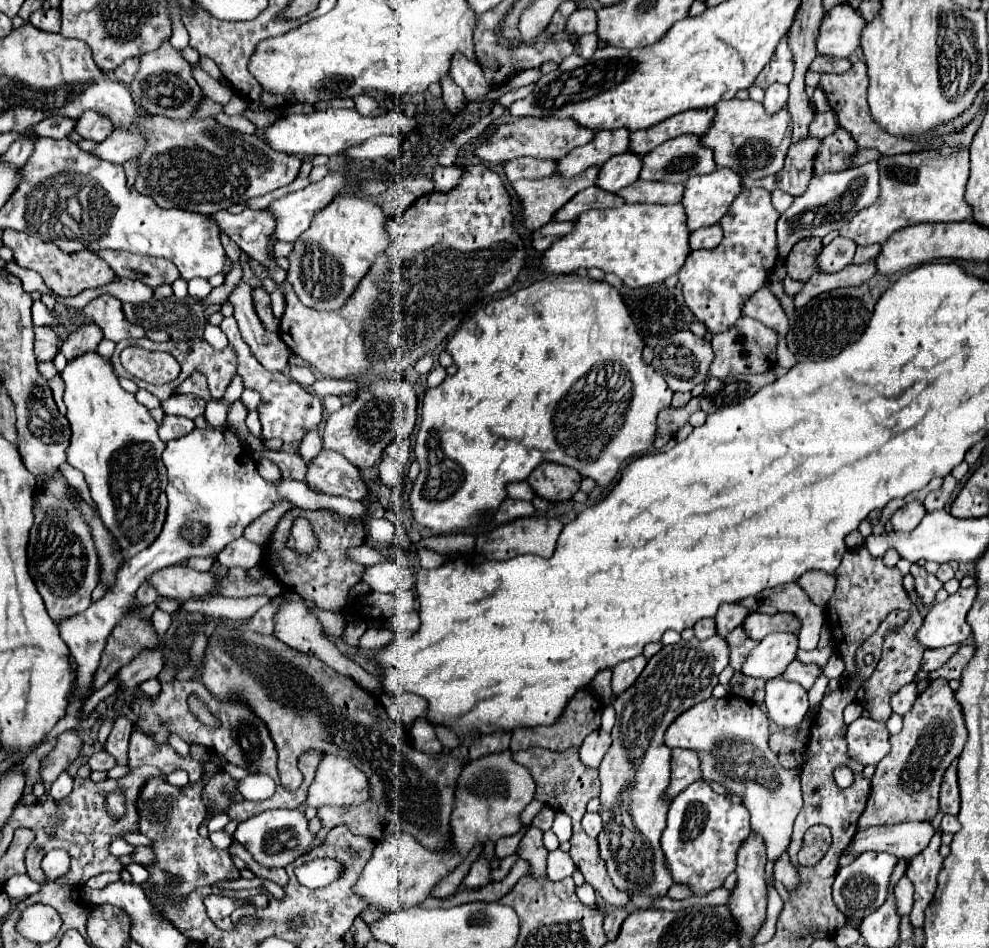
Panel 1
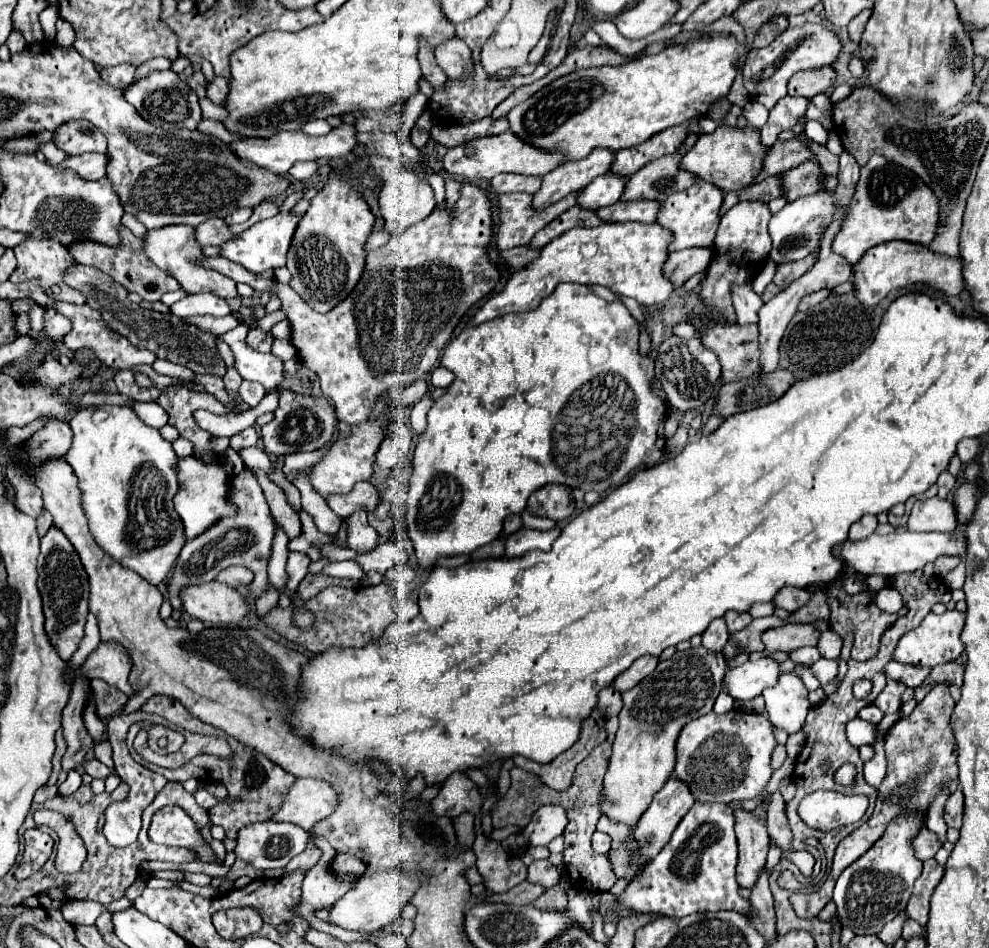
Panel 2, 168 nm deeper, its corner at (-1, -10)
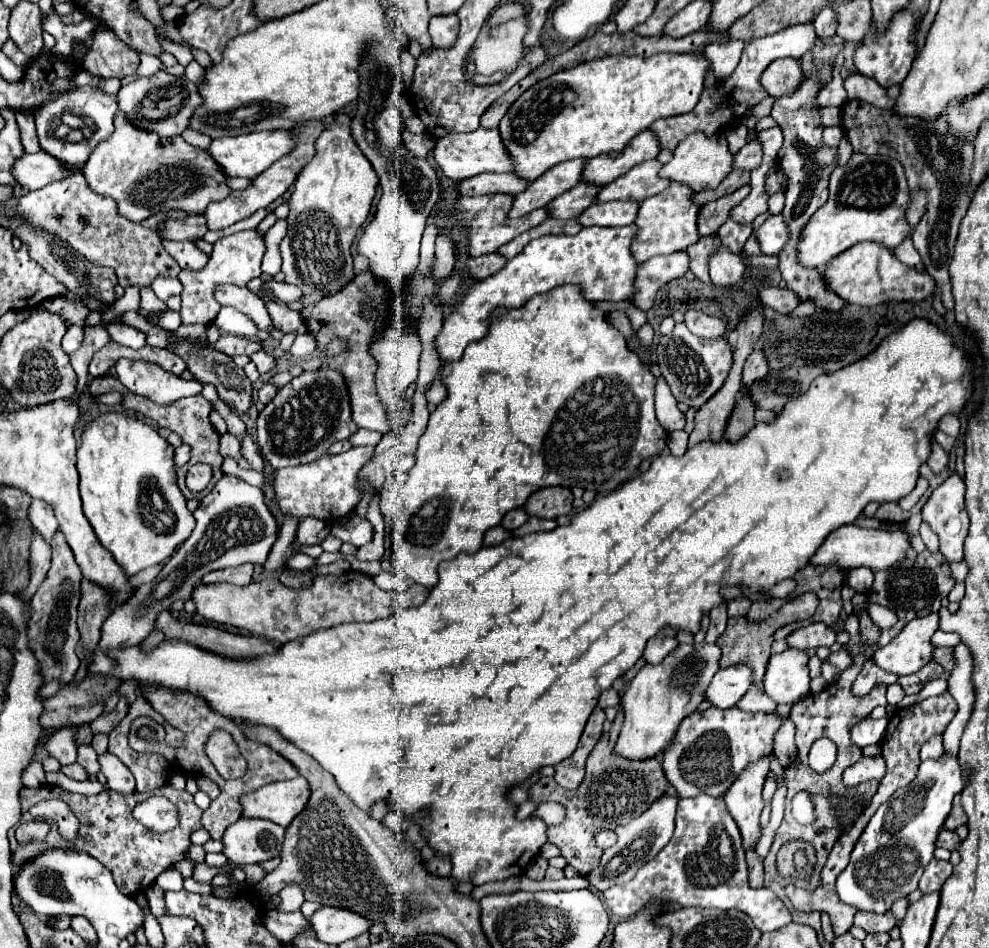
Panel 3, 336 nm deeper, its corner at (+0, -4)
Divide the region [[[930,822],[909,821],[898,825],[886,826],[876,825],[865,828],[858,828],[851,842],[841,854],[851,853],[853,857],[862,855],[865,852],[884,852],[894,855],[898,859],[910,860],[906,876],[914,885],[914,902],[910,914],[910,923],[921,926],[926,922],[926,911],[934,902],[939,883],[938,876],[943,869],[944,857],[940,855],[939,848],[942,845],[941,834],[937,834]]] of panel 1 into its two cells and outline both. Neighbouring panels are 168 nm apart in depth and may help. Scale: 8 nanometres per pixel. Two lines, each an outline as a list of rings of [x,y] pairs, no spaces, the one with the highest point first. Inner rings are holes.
[[[917,821],[903,822],[893,826],[876,825],[858,828],[855,835],[852,836],[851,842],[848,843],[841,854],[851,853],[851,855],[856,858],[865,852],[884,852],[894,855],[898,859],[910,860],[927,848],[933,835],[936,834],[933,828],[930,822]]]
[[[934,834],[927,848],[910,859],[906,876],[914,885],[914,902],[910,923],[921,926],[926,922],[926,911],[934,902],[939,883],[938,876],[943,869],[944,857],[940,855],[941,834]]]

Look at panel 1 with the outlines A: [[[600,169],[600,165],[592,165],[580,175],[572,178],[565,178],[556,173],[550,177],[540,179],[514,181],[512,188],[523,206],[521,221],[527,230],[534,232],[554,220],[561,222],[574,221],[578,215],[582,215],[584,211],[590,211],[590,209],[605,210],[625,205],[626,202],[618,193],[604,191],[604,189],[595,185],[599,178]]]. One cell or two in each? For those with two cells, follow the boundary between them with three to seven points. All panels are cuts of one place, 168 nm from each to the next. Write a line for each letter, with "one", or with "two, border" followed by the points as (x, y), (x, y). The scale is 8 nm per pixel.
A: two, border (594, 185), (587, 186), (575, 194), (555, 214), (554, 219)

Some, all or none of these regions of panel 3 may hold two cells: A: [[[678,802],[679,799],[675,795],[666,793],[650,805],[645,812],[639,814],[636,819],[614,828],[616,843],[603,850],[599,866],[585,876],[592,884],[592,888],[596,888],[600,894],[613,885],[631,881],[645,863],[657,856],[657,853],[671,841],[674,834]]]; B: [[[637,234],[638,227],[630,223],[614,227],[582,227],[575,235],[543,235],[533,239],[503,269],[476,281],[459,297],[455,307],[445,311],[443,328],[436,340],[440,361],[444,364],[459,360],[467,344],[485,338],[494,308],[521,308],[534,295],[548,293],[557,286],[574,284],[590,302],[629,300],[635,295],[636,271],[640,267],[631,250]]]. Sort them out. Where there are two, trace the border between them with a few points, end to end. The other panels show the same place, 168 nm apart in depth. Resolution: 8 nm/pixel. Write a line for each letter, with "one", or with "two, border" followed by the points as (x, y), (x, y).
A: one
B: one

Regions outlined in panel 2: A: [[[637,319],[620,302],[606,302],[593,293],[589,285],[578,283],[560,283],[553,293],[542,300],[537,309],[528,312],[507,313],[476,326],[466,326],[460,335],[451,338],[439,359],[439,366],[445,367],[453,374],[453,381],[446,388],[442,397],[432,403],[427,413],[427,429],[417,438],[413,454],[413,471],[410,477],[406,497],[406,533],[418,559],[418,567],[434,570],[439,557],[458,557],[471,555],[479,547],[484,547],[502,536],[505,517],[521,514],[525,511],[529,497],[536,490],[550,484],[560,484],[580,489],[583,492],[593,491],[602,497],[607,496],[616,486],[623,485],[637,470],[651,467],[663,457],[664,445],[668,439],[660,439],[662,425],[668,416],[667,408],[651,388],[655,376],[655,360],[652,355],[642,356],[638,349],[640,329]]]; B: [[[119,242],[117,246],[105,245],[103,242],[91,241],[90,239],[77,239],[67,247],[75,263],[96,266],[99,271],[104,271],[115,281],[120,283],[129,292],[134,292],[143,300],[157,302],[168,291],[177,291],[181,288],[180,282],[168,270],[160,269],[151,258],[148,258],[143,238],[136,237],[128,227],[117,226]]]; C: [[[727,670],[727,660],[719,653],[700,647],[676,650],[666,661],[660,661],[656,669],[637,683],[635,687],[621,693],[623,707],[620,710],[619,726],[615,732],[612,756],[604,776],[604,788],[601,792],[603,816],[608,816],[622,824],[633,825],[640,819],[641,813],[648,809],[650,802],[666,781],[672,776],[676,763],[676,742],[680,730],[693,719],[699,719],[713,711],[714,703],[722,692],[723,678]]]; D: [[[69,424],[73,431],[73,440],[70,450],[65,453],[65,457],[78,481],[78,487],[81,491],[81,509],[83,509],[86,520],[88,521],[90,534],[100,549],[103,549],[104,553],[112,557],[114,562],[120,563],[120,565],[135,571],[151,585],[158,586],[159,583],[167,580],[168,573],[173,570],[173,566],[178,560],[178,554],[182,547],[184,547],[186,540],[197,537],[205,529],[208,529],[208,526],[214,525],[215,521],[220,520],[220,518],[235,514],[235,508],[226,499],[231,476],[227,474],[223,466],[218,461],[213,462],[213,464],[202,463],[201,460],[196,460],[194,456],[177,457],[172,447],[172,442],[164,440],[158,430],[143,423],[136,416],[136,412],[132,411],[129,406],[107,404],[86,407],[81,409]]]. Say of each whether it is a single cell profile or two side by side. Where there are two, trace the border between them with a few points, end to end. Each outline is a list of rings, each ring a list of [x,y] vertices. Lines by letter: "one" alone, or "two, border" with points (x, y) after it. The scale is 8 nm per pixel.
A: one
B: one
C: one
D: two, border (179, 458), (176, 467), (179, 488), (173, 502), (187, 539)

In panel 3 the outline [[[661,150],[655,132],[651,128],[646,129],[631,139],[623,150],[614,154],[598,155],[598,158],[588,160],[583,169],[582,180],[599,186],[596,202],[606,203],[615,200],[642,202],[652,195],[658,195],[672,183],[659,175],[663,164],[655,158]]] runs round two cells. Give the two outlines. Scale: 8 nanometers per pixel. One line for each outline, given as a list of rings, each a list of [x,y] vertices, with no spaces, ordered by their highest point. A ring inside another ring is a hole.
[[[651,128],[646,129],[631,139],[623,150],[588,160],[583,169],[582,180],[603,188],[607,183],[627,174],[627,171],[634,169],[639,163],[657,158],[661,150],[655,132]]]
[[[657,159],[639,163],[634,169],[627,171],[627,174],[621,175],[615,181],[600,188],[596,202],[606,203],[615,200],[642,202],[652,195],[658,195],[672,183],[659,175],[662,167],[663,164]]]

